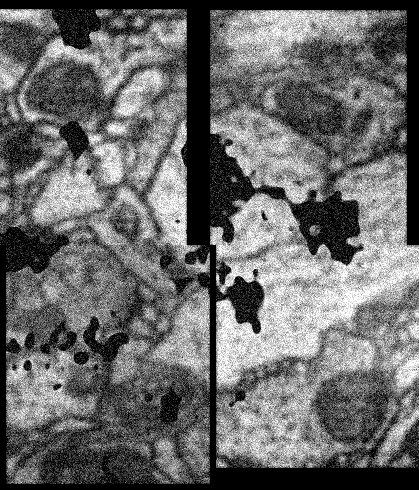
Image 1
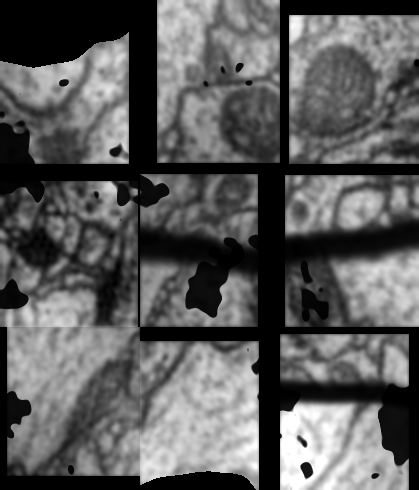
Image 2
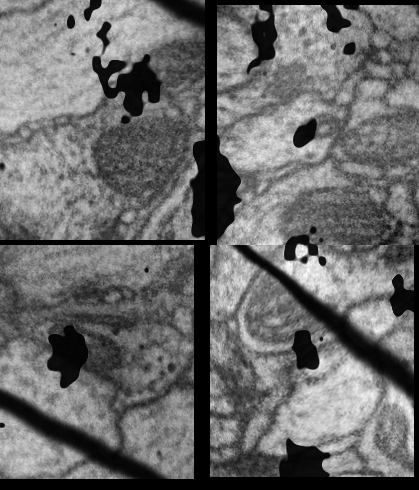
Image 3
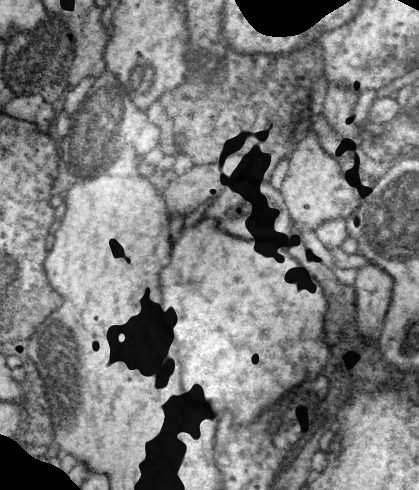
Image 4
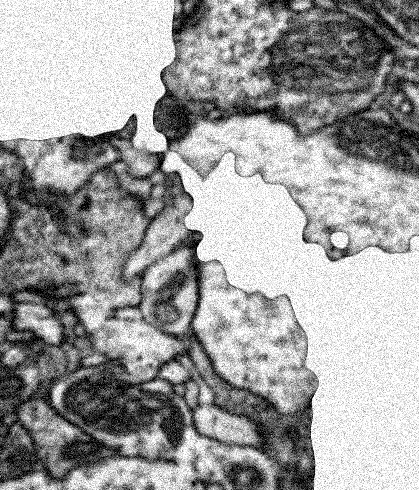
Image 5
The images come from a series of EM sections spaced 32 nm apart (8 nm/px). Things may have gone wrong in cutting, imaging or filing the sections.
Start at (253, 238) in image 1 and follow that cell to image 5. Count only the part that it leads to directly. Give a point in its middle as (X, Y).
(272, 323)

